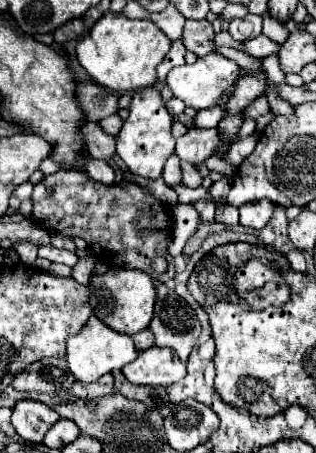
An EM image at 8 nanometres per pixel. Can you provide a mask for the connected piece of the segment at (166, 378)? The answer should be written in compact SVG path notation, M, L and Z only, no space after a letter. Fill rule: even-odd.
M150 347L126 367L122 367L124 377L134 385L162 385L168 387L186 377L186 365L168 347Z

